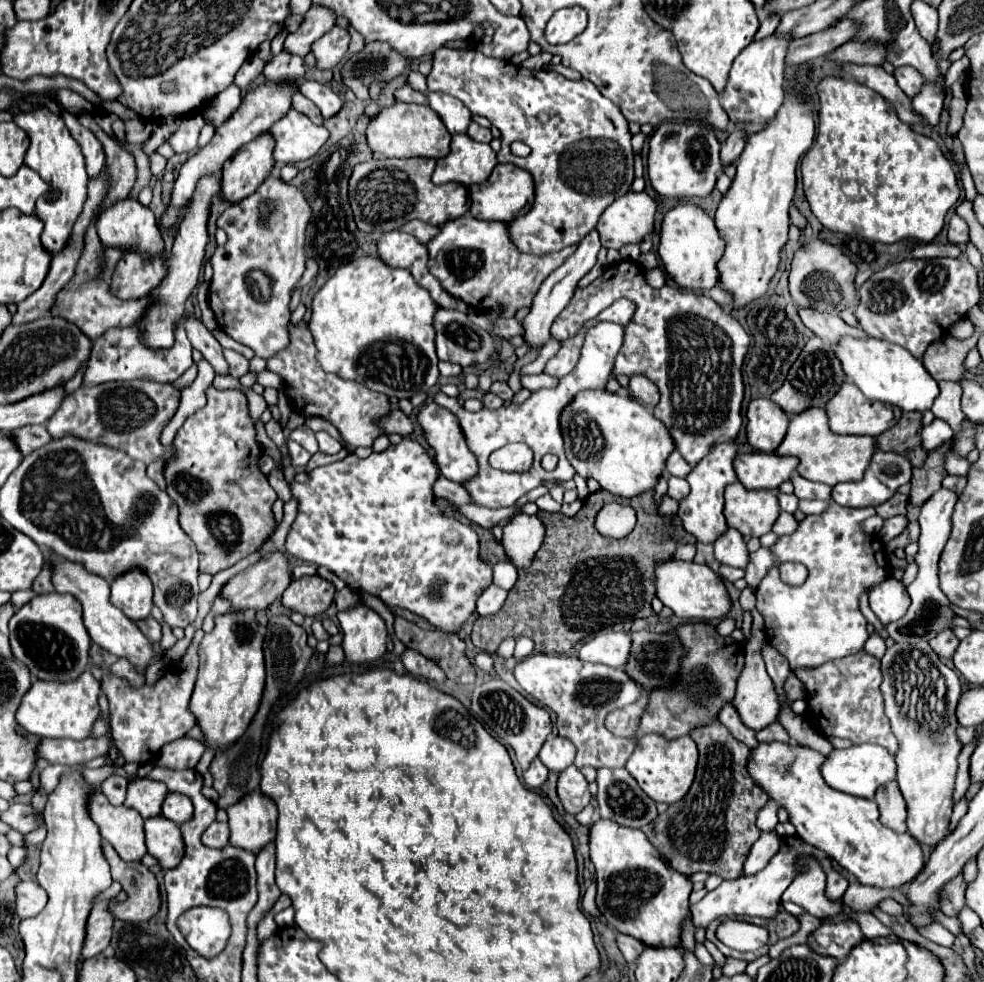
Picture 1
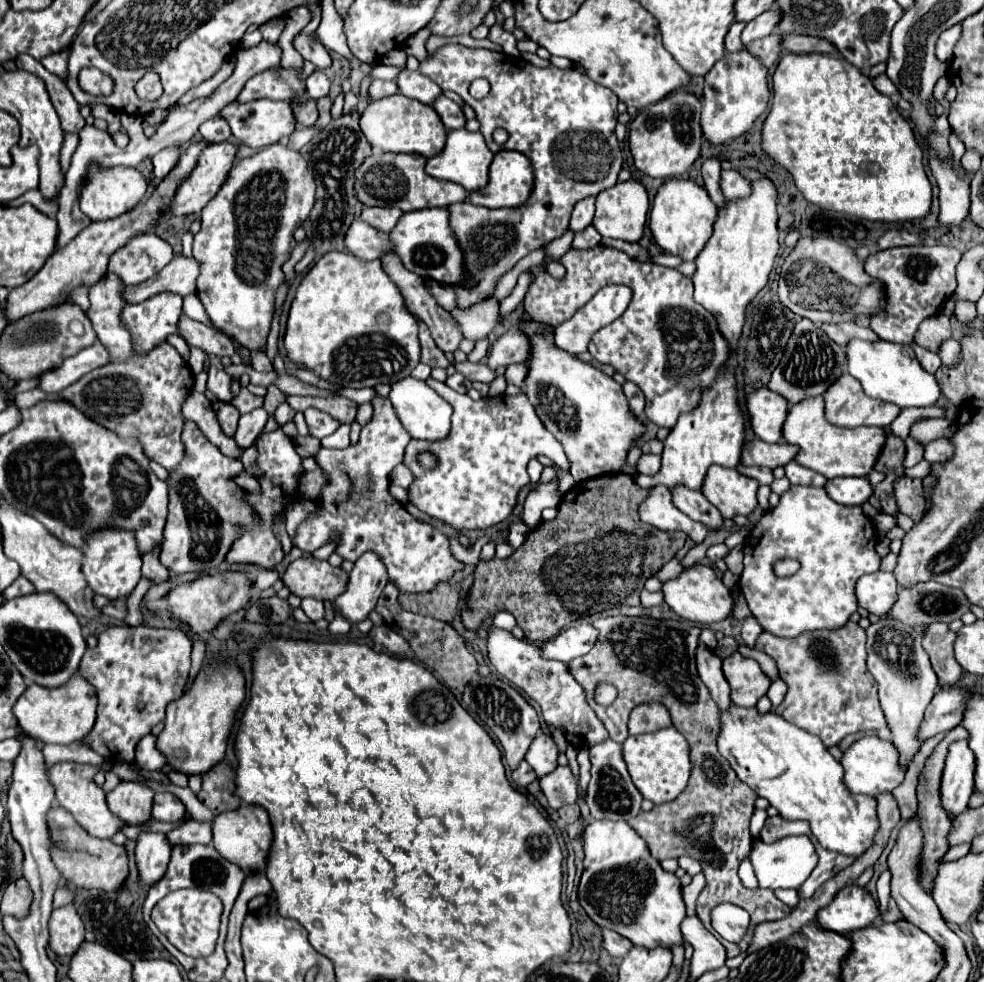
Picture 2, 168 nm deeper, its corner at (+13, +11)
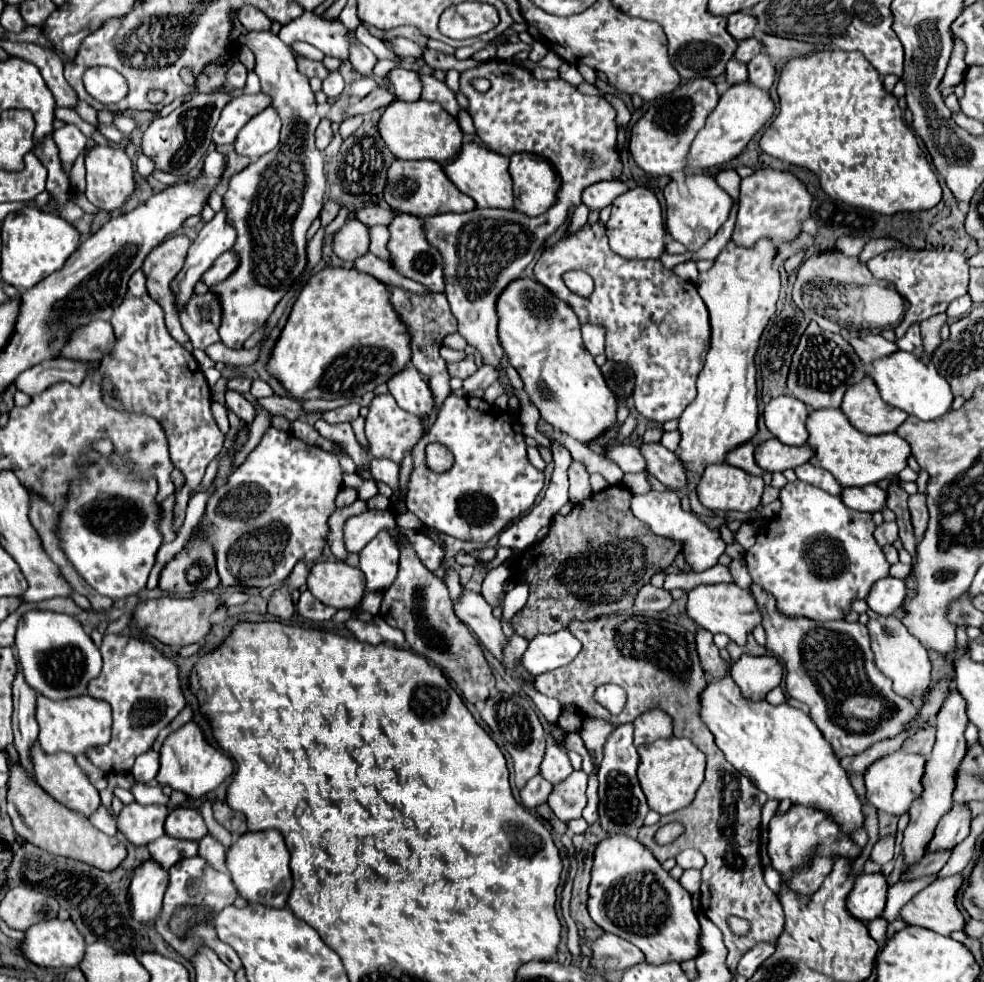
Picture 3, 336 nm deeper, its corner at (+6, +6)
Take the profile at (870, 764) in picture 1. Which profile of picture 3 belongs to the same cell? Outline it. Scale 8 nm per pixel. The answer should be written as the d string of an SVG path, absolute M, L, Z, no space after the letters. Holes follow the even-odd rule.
M897 751L897 753L891 753L891 755L877 759L865 771L865 797L867 797L867 801L875 809L881 809L881 811L887 811L893 815L901 815L901 813L909 811L911 801L915 797L919 797L919 793L923 793L923 787L921 787L923 765L925 765L923 755L911 755L905 751Z

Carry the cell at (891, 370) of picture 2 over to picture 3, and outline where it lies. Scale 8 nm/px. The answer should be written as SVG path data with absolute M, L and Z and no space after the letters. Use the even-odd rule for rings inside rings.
M895 351L887 357L875 359L871 365L869 377L877 385L879 395L885 403L889 403L891 407L899 407L905 413L915 415L923 421L937 419L951 409L951 401L953 401L951 389L949 389L947 381L937 373L931 359L925 359L925 357L917 359L915 355L911 355L907 351Z

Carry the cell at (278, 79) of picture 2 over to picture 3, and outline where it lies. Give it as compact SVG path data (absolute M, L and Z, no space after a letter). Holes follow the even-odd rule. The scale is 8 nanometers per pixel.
M259 91L257 95L231 99L223 107L221 119L217 121L217 125L213 129L213 143L215 145L233 143L239 129L245 125L245 121L249 121L251 117L255 117L257 113L261 113L269 105L271 105L271 97L267 97L263 91Z

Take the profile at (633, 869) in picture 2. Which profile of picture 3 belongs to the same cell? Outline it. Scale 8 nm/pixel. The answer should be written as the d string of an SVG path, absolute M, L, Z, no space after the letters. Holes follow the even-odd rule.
M629 835L605 837L595 847L587 909L603 931L637 945L645 953L645 961L653 965L667 961L681 963L695 959L699 953L699 921L691 905L691 895L661 867L649 849Z

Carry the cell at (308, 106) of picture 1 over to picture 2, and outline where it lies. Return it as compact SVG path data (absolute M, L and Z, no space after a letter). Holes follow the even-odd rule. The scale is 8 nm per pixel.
M310 100L306 106L296 106L296 120L302 126L314 126L314 122L318 120L318 110L316 110L316 102Z

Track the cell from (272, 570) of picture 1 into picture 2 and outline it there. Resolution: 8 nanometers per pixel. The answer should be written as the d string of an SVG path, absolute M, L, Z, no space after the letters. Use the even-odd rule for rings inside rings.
M220 572L220 574L204 574L194 582L186 582L170 590L164 600L168 602L168 610L174 620L186 624L196 634L208 634L216 628L216 624L232 612L242 610L250 600L252 584L242 572Z

